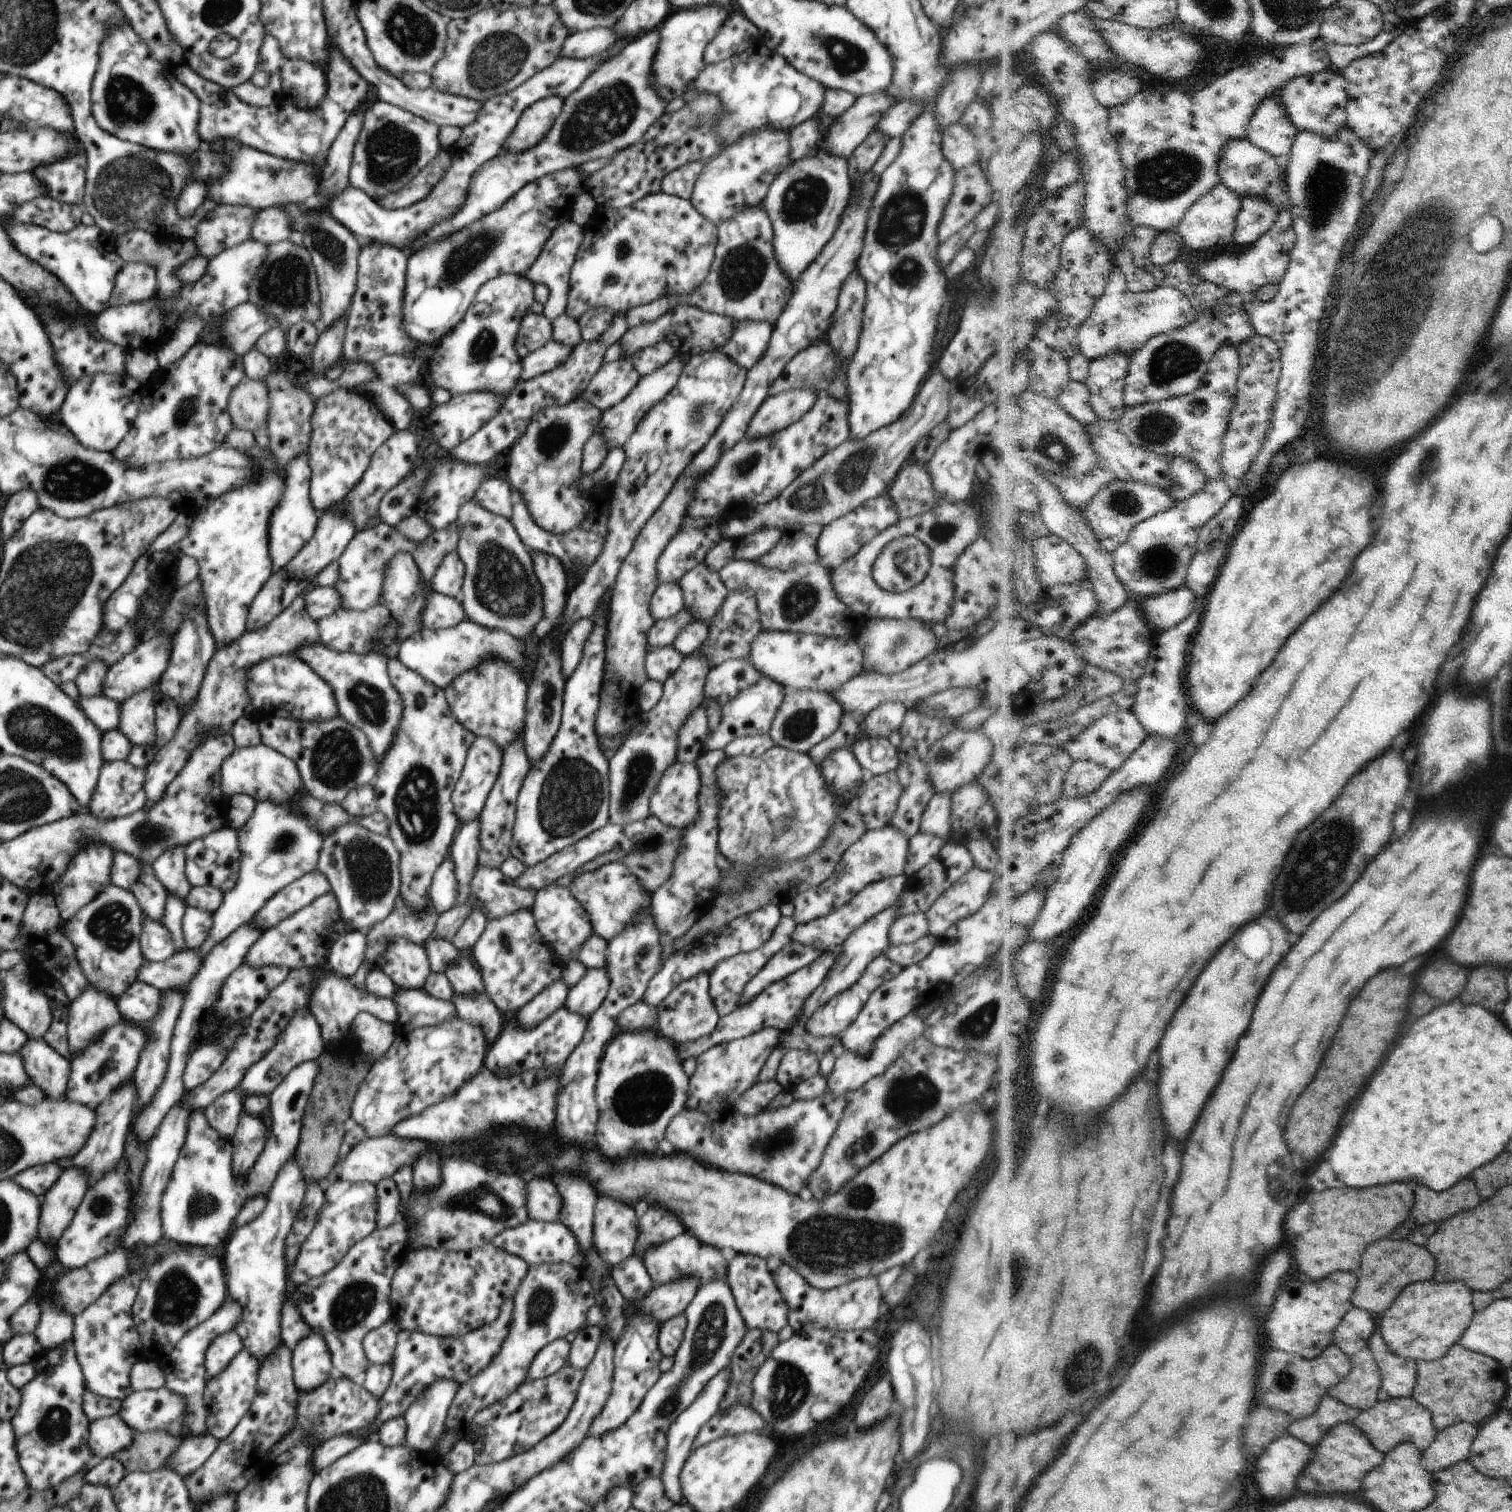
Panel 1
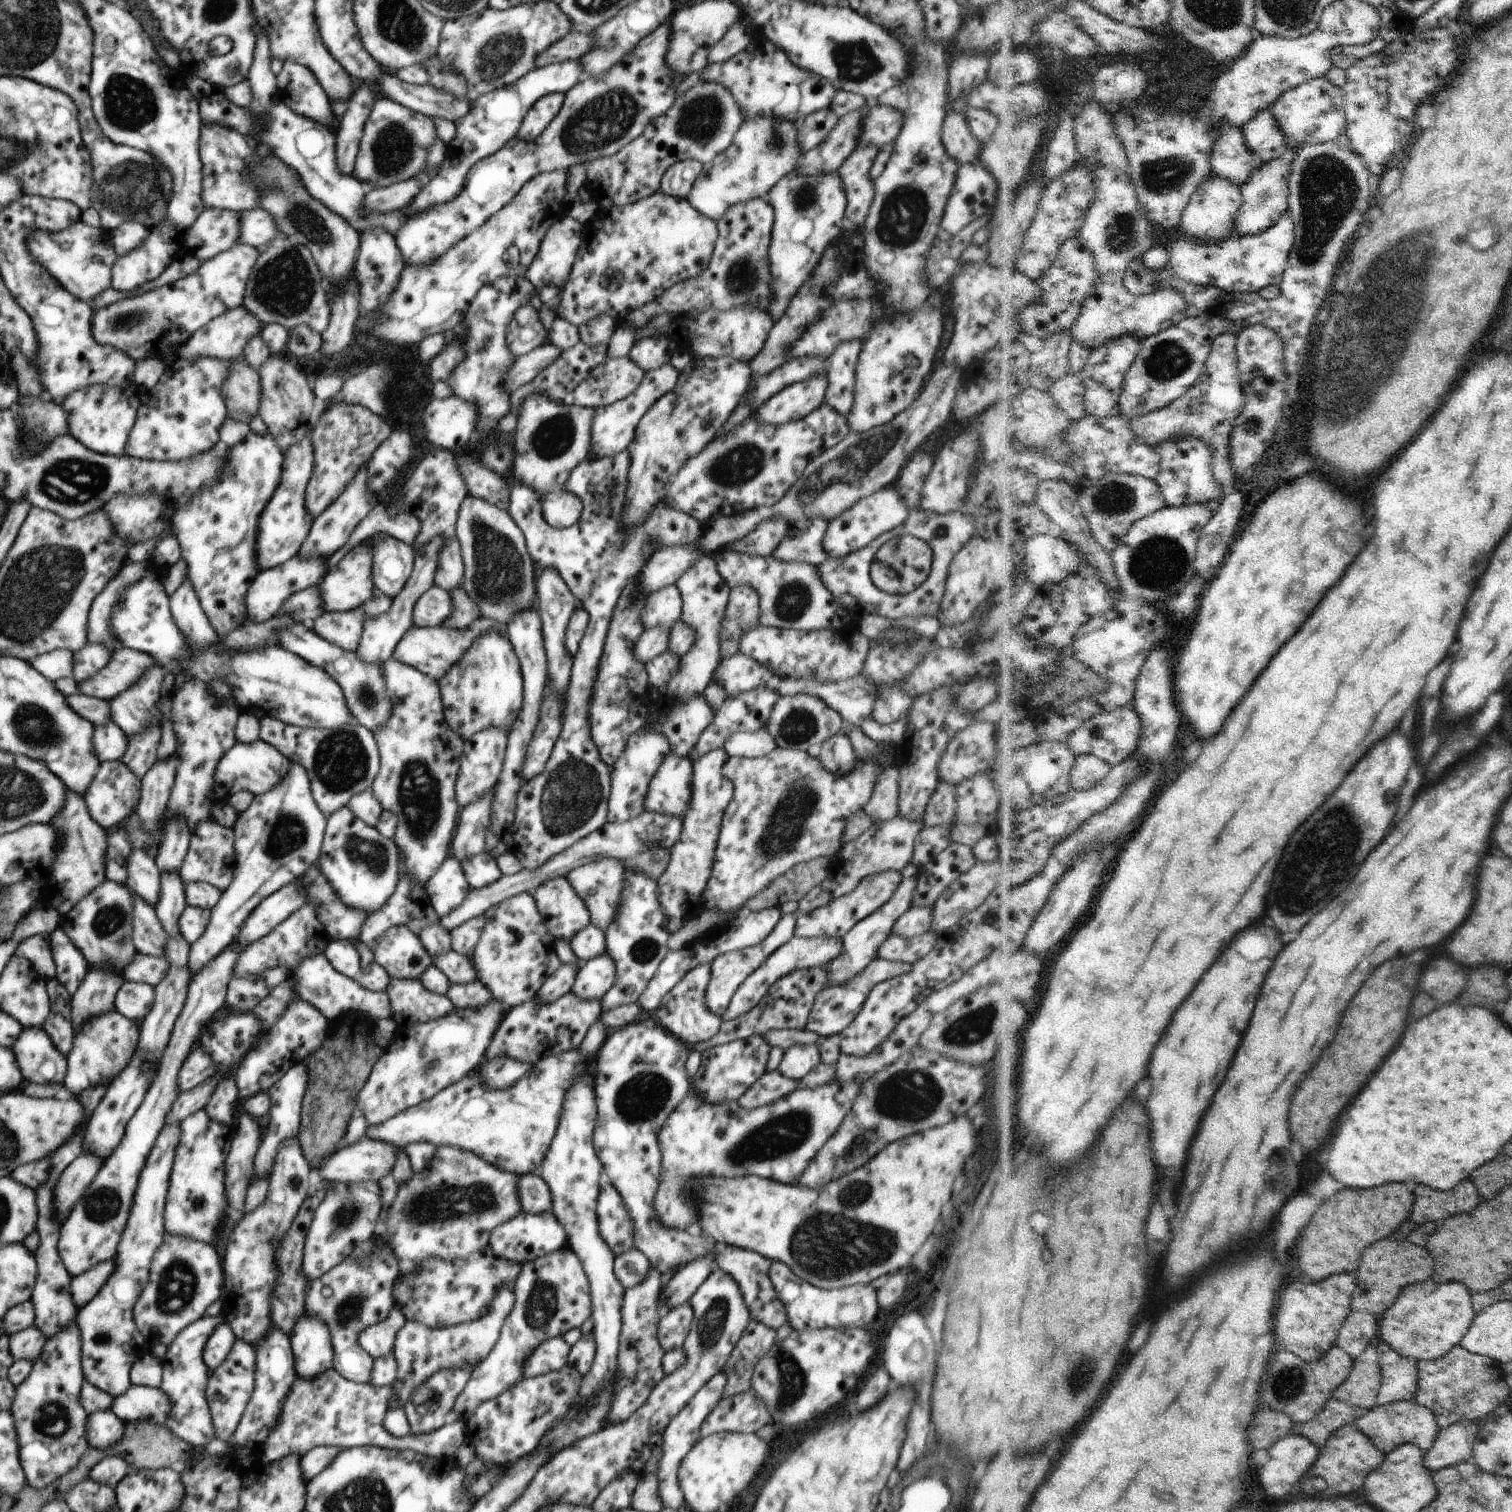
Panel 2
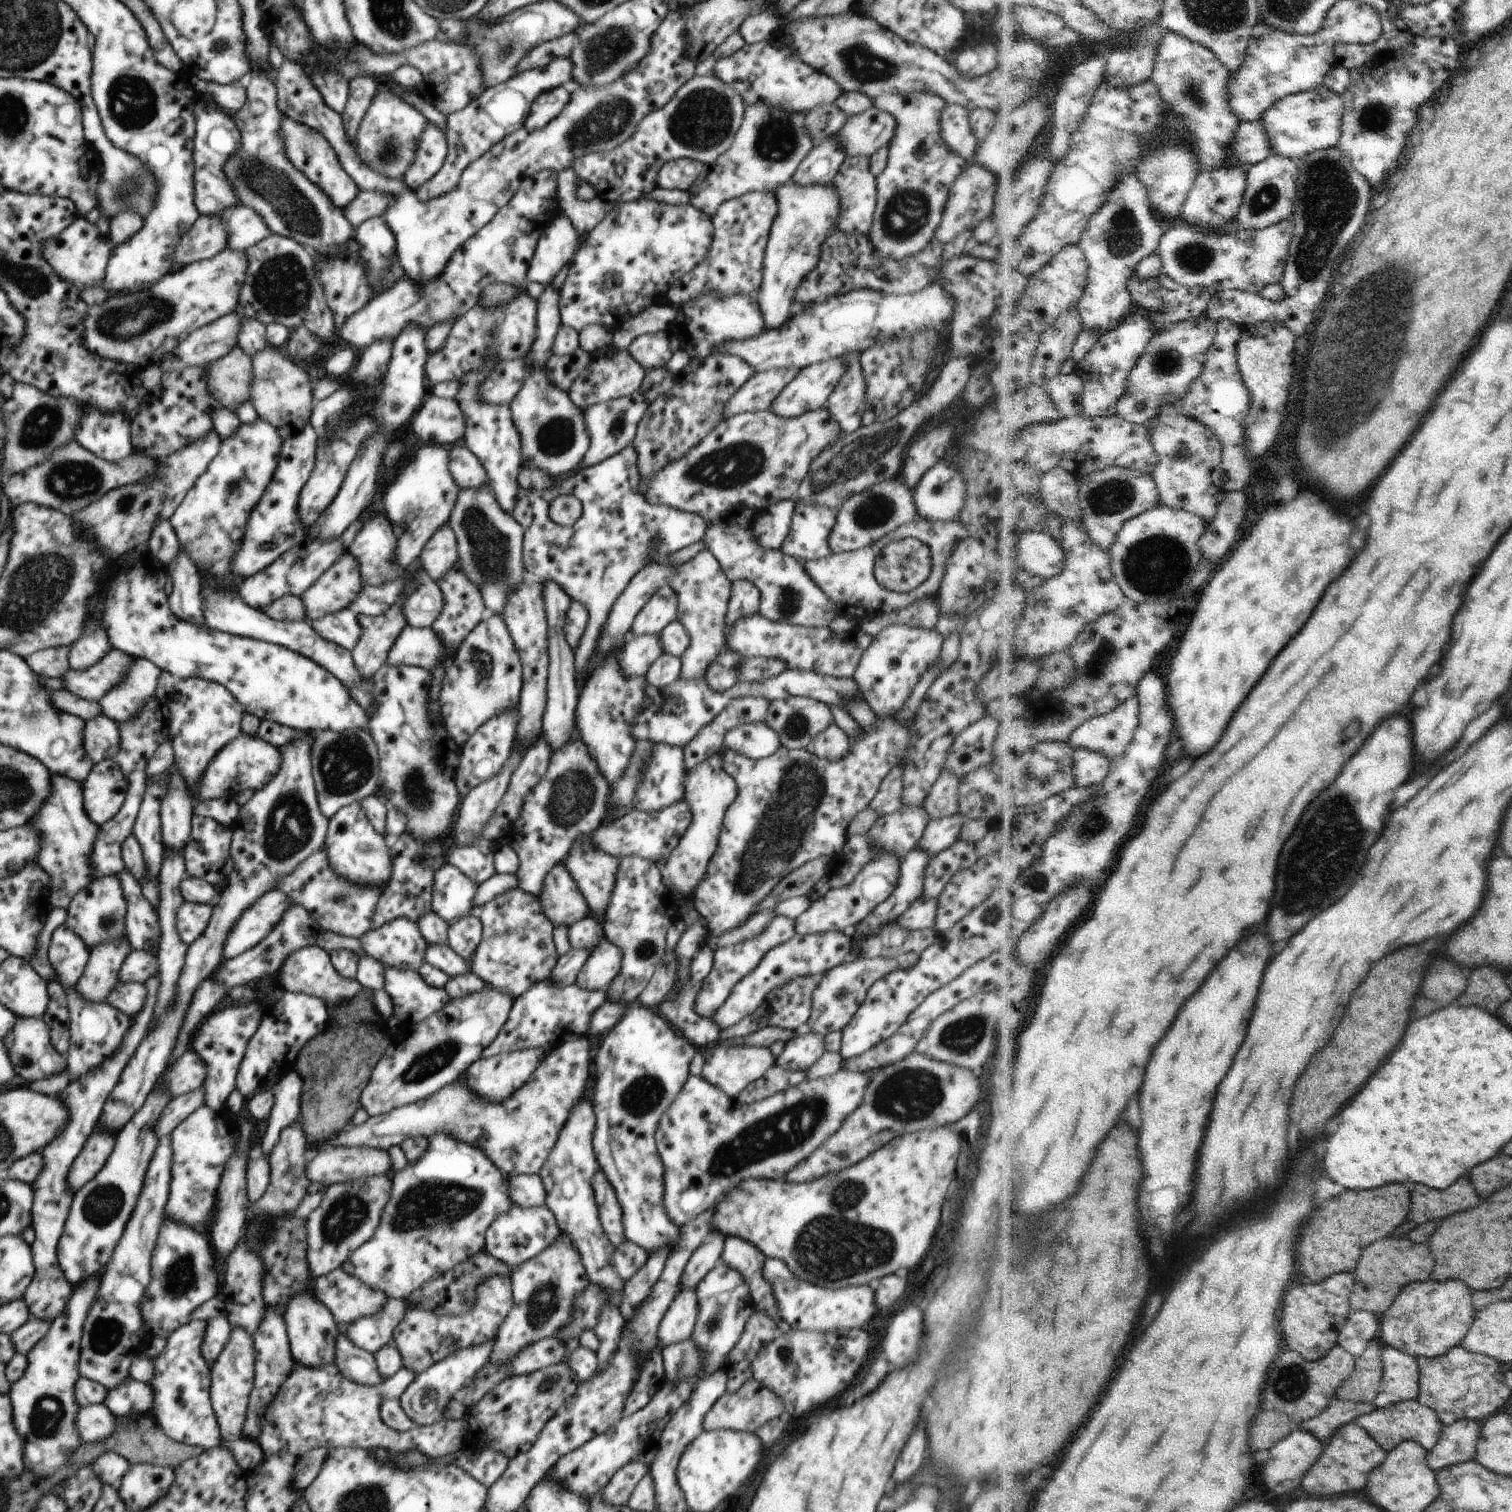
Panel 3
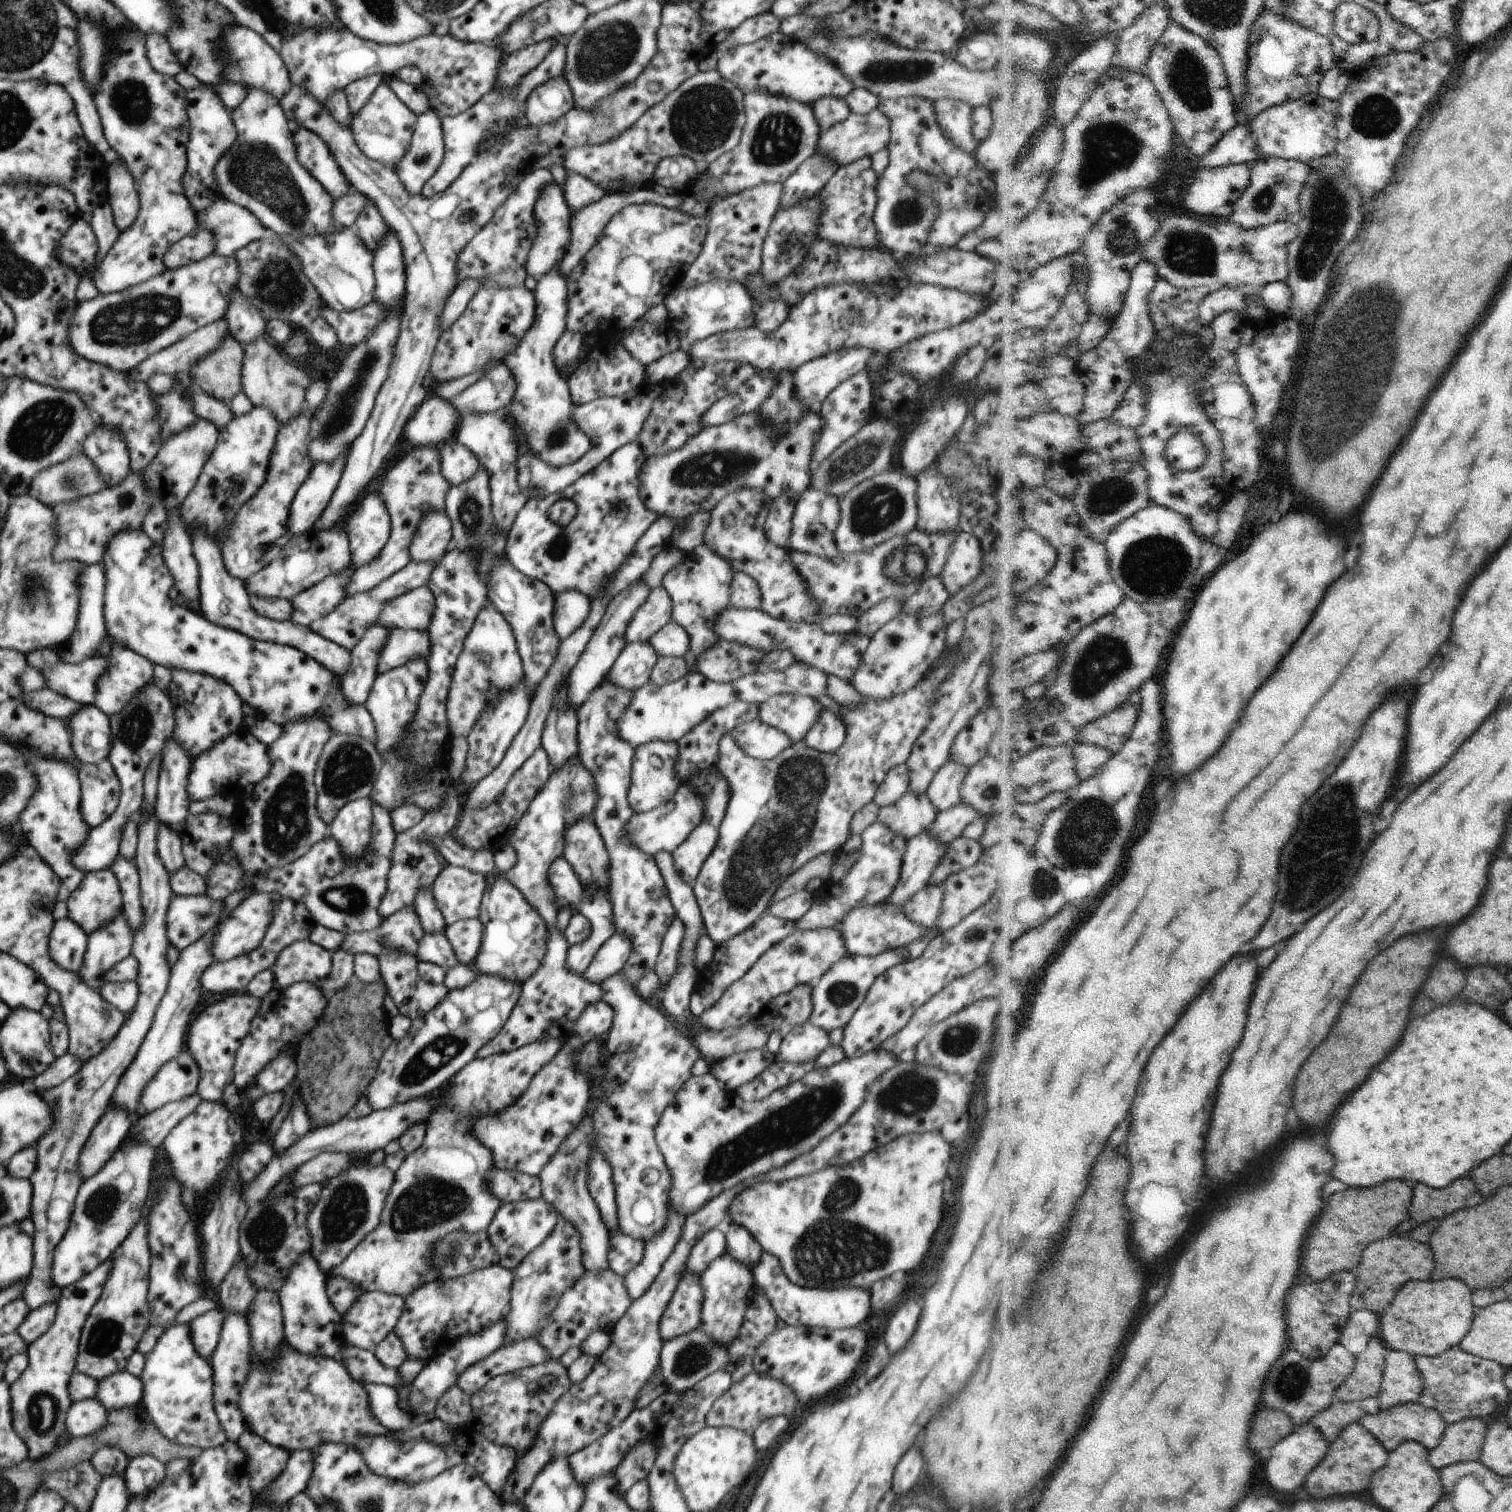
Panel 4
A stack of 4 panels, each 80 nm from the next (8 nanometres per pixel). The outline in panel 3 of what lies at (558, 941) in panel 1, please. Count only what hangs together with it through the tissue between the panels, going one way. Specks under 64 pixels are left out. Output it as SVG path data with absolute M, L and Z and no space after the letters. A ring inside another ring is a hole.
M556 864L548 871L538 898L553 928L570 928L590 914L585 898L564 864Z

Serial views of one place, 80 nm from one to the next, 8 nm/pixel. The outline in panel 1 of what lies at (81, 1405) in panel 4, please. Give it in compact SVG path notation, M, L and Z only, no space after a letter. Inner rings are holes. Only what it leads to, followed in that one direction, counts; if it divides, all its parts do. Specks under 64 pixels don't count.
M120 1415L92 1421L89 1427L89 1447L102 1459L120 1457L120 1452L133 1443L134 1430L120 1418Z

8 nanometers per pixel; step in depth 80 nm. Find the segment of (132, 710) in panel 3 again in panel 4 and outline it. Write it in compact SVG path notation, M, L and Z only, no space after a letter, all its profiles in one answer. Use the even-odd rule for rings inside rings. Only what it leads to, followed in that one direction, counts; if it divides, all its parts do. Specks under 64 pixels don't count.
M114 640L104 641L97 656L104 656L105 659L108 659L109 667L107 673L100 677L97 682L97 693L93 705L98 707L106 716L111 717L121 713L135 694L138 694L146 685L153 683L152 668L154 666L146 658L138 656L136 652L126 650L126 647L122 648Z

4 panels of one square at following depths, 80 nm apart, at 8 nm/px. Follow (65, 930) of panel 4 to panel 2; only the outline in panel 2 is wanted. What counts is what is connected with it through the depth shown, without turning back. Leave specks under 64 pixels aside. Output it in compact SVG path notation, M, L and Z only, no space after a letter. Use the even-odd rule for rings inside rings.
M62 928L50 934L50 944L55 964L55 977L73 995L90 970L87 960Z

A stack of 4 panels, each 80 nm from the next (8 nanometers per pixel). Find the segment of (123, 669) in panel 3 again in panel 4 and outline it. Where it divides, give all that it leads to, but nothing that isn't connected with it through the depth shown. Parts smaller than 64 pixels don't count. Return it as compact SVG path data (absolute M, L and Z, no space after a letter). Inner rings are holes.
M100 656L86 659L78 664L60 663L44 670L46 686L78 701L82 705L93 705L97 682L109 667L109 660Z

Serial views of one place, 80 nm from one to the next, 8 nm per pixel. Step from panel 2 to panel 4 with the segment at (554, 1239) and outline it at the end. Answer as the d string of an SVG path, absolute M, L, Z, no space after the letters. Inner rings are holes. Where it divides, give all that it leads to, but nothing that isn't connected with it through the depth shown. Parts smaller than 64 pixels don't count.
M530 1200L530 1202L510 1202L501 1206L491 1220L486 1232L497 1254L496 1264L515 1269L542 1242L558 1224L559 1218L555 1208L546 1204L544 1200Z

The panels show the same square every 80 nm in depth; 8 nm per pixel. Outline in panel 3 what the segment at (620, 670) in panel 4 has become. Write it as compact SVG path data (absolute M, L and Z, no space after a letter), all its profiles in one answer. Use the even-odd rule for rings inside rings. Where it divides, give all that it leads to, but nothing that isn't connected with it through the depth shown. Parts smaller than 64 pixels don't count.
M659 634L629 636L620 662L627 677L641 677L647 668L663 653Z

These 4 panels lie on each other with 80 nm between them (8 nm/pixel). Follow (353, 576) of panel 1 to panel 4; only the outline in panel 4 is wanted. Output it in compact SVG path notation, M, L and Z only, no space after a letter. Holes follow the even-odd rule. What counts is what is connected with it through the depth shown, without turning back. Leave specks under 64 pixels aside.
M352 567L342 569L297 594L292 600L293 611L290 620L309 626L315 620L330 614L348 596L347 584L354 571L355 568Z

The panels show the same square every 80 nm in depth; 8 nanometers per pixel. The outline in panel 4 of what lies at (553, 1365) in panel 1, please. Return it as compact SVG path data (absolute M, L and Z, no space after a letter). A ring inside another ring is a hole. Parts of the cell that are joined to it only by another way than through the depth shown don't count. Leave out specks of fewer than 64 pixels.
M522 1339L502 1345L484 1360L469 1366L458 1377L456 1385L470 1397L498 1375L510 1374L546 1361L550 1361L549 1354L538 1339Z

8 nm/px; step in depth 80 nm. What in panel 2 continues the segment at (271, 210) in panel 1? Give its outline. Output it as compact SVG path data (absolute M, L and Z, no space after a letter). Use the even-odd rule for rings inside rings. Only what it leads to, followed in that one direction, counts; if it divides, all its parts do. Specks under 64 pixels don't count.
M262 207L243 211L240 224L241 235L238 243L253 247L262 246L282 234L279 231L276 219Z

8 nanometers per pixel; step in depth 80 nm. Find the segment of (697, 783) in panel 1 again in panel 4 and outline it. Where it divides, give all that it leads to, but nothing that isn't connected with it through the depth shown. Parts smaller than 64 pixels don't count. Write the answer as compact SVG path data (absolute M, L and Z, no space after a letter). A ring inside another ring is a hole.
M650 741L636 748L631 766L631 785L627 792L627 801L634 813L654 810L674 796L681 785L675 771L678 757L679 746L674 741Z

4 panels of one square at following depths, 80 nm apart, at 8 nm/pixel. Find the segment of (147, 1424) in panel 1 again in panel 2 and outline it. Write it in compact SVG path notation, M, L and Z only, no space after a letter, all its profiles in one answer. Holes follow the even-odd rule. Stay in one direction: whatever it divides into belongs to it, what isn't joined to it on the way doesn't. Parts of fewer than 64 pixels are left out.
M130 1385L124 1394L113 1398L111 1410L124 1423L148 1421L164 1425L171 1402L160 1388Z

